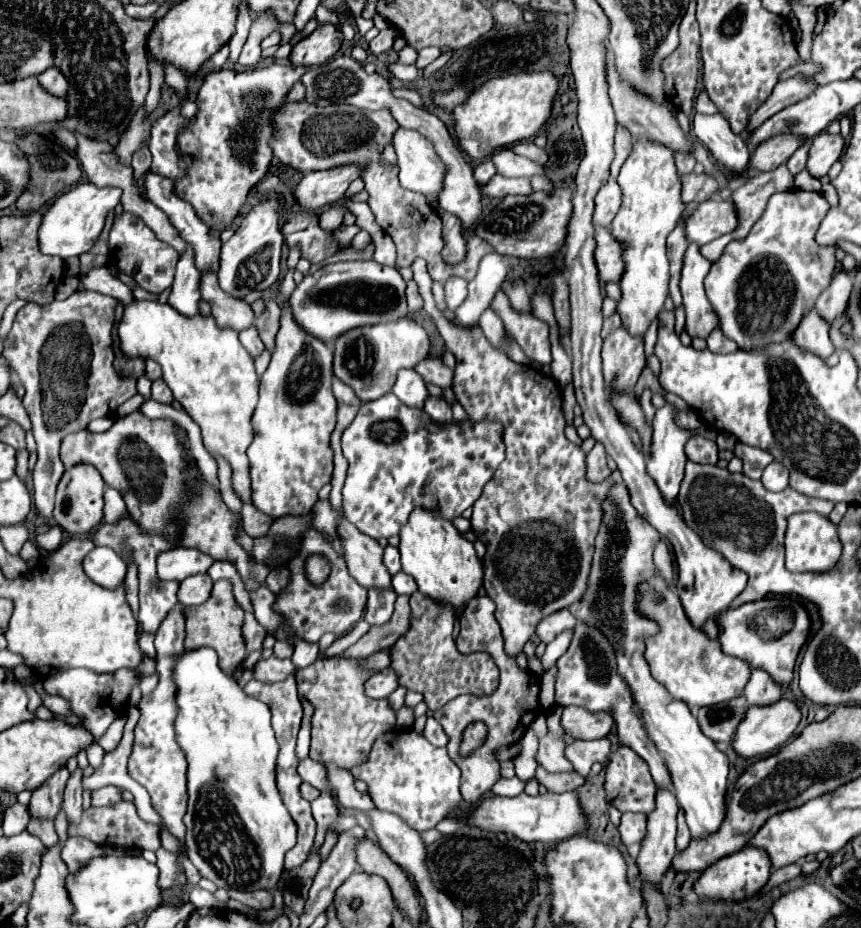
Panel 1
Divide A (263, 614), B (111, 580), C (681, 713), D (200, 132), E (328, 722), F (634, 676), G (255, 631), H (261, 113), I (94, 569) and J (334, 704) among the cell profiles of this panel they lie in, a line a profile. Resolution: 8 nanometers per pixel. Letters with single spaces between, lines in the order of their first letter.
A
B I
C F
D H
E J
G

